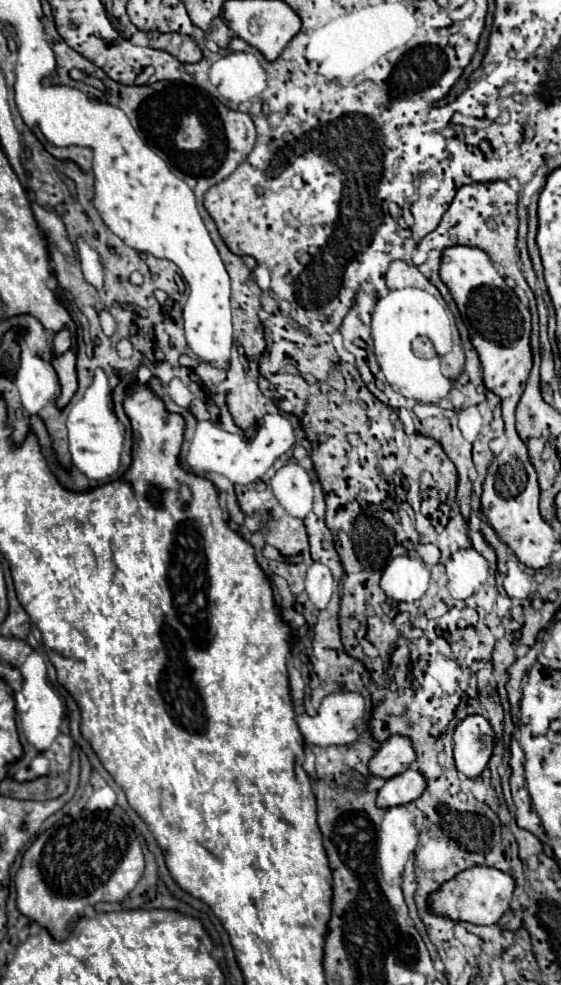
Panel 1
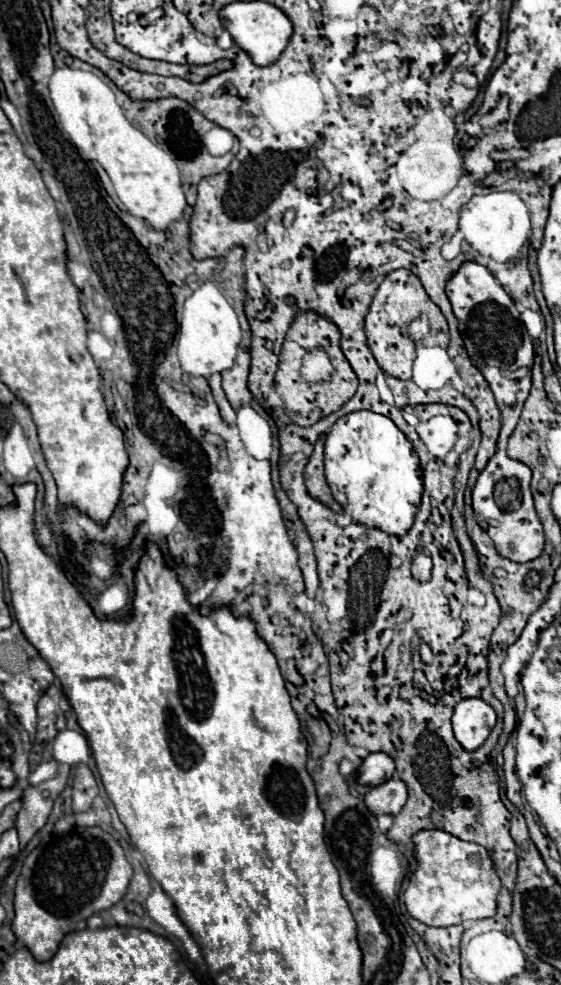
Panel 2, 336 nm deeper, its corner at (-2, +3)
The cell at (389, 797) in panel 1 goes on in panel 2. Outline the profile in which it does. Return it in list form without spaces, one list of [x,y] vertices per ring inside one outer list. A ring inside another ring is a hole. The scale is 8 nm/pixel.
[[[392,778],[380,786],[374,786],[364,796],[366,806],[372,814],[398,814],[406,804],[406,784],[398,778]]]

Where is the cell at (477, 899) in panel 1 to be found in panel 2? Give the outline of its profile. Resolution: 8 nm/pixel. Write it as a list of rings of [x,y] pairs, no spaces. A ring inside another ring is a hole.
[[[426,830],[414,836],[418,868],[404,892],[408,912],[428,926],[454,926],[474,918],[496,914],[500,878],[488,850],[474,842],[464,842],[442,830]]]

